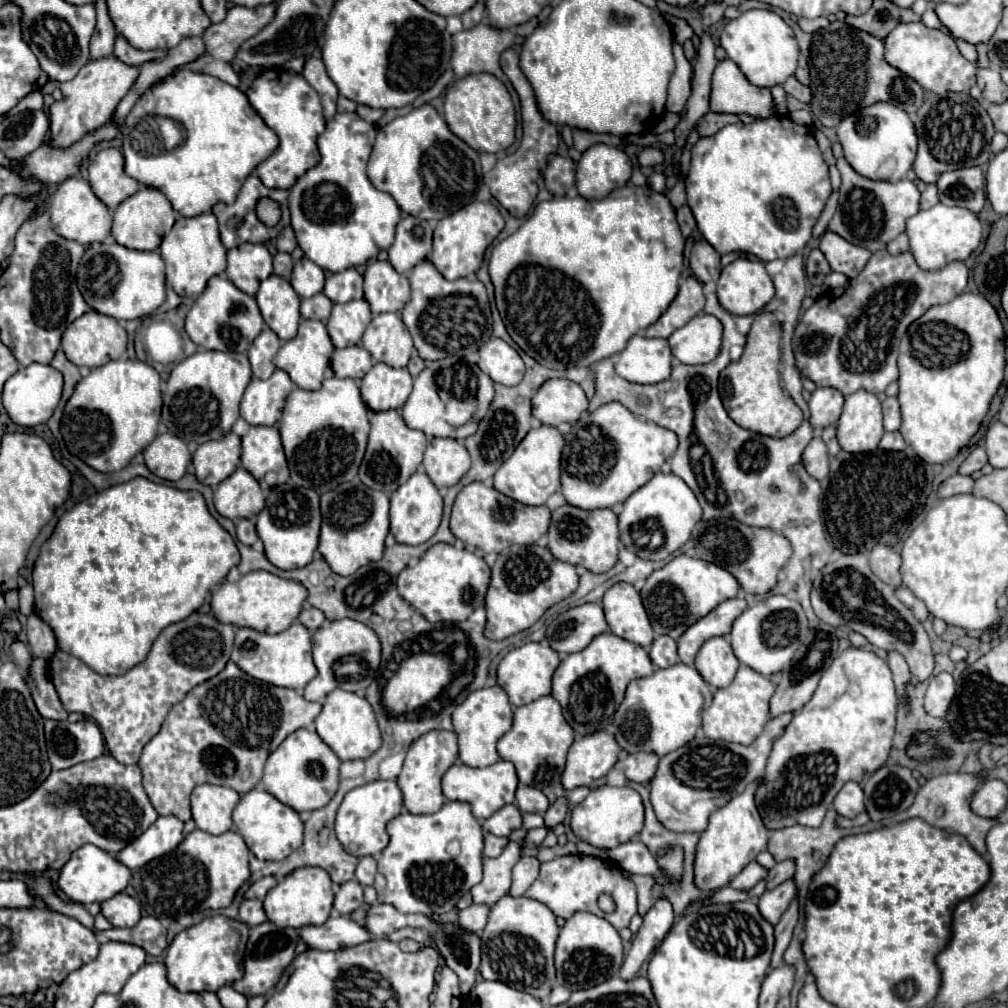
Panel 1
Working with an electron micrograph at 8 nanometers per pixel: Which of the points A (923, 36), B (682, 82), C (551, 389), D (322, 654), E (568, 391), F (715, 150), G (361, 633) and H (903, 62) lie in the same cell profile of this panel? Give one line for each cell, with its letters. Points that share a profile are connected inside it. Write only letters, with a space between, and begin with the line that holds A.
A H
B
C E
D G
F

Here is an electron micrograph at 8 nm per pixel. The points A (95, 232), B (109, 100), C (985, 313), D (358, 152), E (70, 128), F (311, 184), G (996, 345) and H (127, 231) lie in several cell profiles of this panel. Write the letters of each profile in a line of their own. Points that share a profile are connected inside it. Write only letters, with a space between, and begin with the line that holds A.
A
B E
C G
D F
H

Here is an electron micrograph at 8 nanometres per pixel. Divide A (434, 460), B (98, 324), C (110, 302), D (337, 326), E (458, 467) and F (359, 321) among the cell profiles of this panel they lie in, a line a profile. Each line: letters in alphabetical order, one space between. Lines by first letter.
A E
B
C
D F

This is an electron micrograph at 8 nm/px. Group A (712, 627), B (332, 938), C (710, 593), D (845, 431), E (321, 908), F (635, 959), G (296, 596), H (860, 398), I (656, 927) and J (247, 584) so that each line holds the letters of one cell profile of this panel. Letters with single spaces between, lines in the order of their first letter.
A
B
C
D H
E
F I
G J

